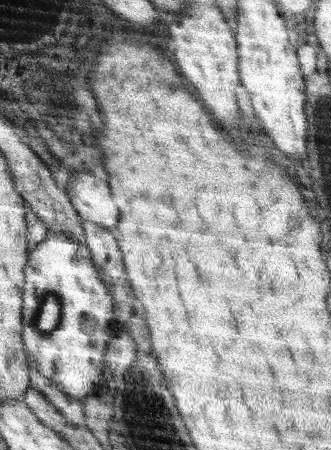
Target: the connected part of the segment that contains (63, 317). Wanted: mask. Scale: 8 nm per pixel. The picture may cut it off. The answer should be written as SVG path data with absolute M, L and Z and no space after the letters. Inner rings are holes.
M51 231L48 240L31 251L24 298L25 346L36 370L78 400L108 386L104 377L108 346L121 332L114 316L114 298L90 258L90 250L78 240Z

